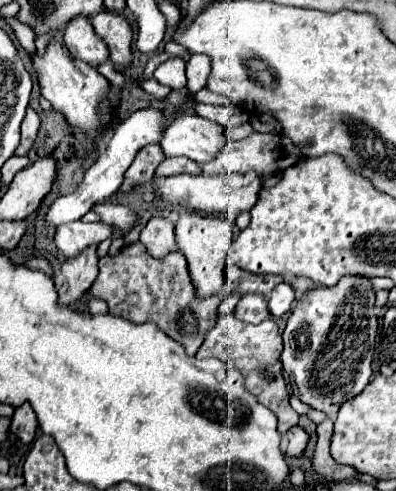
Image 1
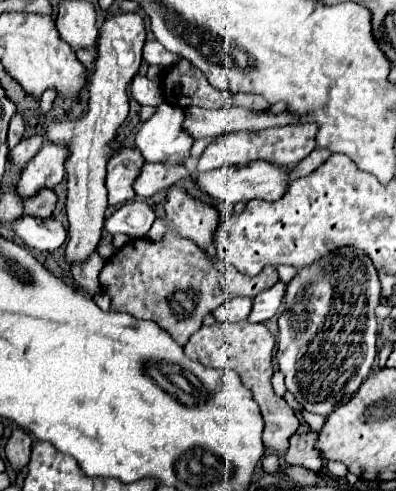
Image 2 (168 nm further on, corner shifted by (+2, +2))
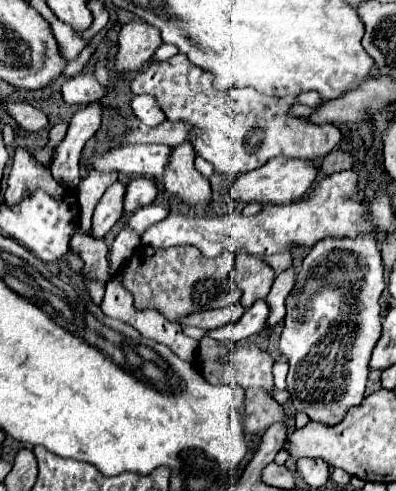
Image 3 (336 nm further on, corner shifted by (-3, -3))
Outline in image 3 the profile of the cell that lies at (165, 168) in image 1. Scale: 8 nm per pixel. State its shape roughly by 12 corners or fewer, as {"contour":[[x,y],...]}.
{"contour":[[153,179],[129,181],[123,211],[151,205],[157,195]]}

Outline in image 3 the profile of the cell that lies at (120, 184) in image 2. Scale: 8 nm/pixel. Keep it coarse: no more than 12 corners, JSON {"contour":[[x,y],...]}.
{"contour":[[117,181],[99,199],[91,235],[103,239],[123,215],[125,185]]}

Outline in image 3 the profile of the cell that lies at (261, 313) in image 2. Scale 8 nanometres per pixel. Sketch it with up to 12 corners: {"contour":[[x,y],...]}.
{"contour":[[257,301],[237,321],[207,331],[223,345],[245,341],[265,327],[267,303]]}

